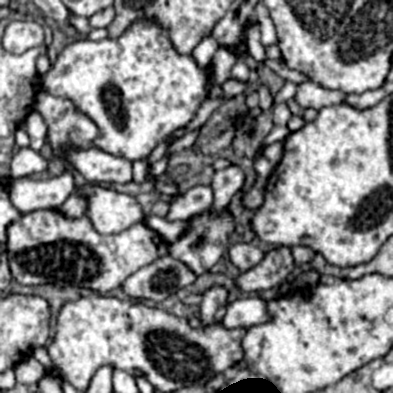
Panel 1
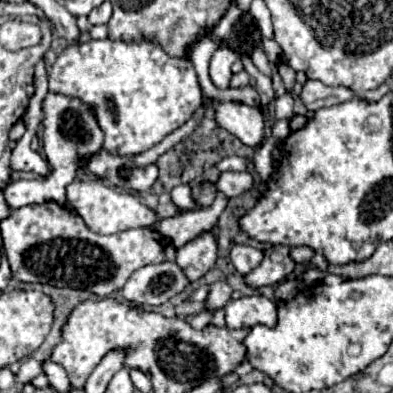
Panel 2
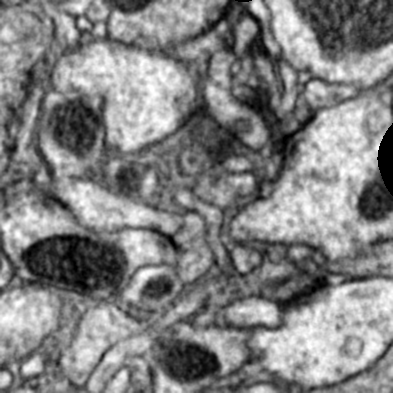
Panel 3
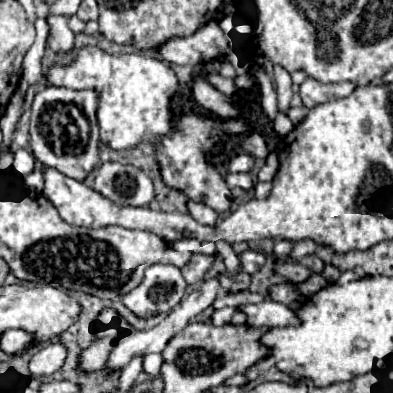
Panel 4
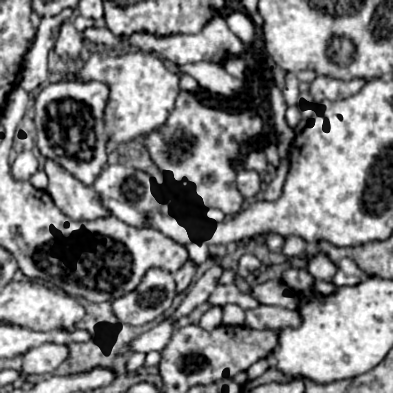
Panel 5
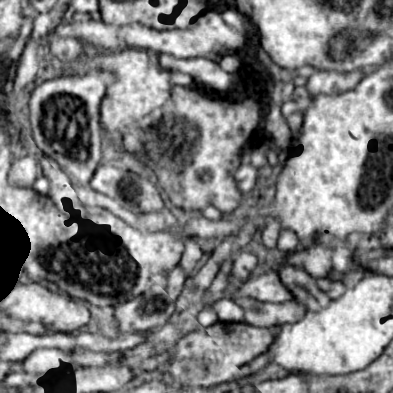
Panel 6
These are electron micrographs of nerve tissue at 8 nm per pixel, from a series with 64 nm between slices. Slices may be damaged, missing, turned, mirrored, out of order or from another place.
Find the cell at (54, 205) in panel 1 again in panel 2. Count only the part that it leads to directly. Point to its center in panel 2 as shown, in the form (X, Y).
(71, 133)

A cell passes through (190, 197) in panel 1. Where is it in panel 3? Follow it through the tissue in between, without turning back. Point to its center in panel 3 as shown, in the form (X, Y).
(210, 189)

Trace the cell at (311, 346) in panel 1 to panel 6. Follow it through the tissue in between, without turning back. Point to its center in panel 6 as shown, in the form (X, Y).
(352, 332)

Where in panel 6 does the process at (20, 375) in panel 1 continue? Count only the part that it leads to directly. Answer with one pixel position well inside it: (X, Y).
(42, 361)

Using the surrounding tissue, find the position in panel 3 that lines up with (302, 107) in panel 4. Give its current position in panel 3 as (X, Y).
(309, 106)

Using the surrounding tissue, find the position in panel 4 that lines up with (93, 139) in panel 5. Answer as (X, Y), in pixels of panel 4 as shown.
(86, 140)

